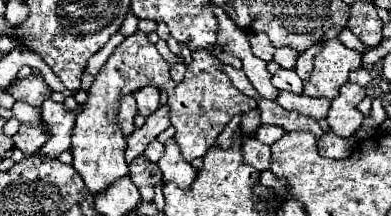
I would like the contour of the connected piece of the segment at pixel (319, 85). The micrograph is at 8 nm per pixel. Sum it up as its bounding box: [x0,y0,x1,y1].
[304,38,362,100]

